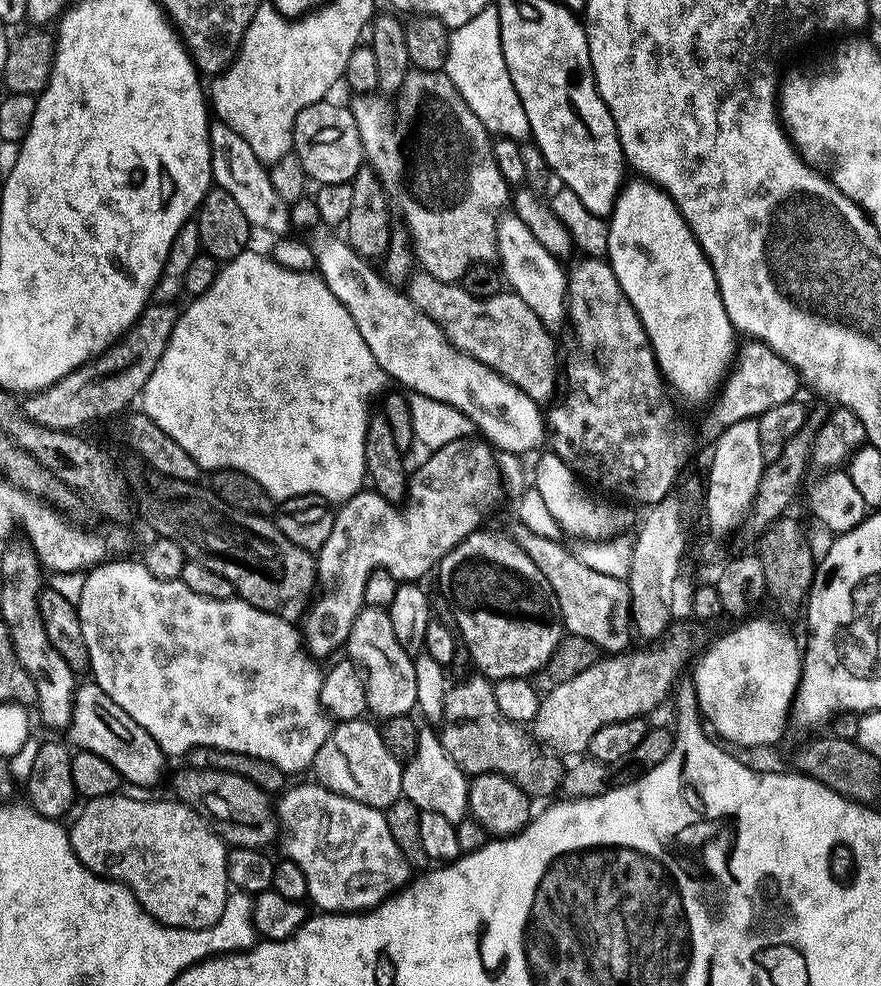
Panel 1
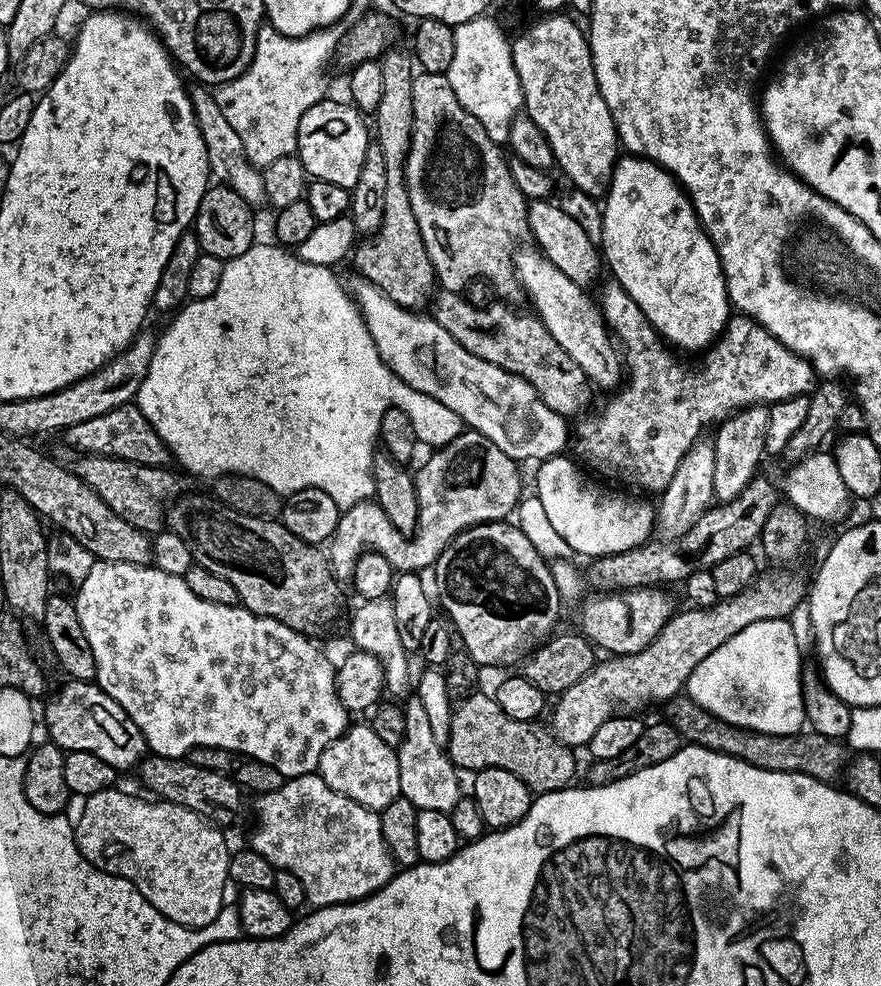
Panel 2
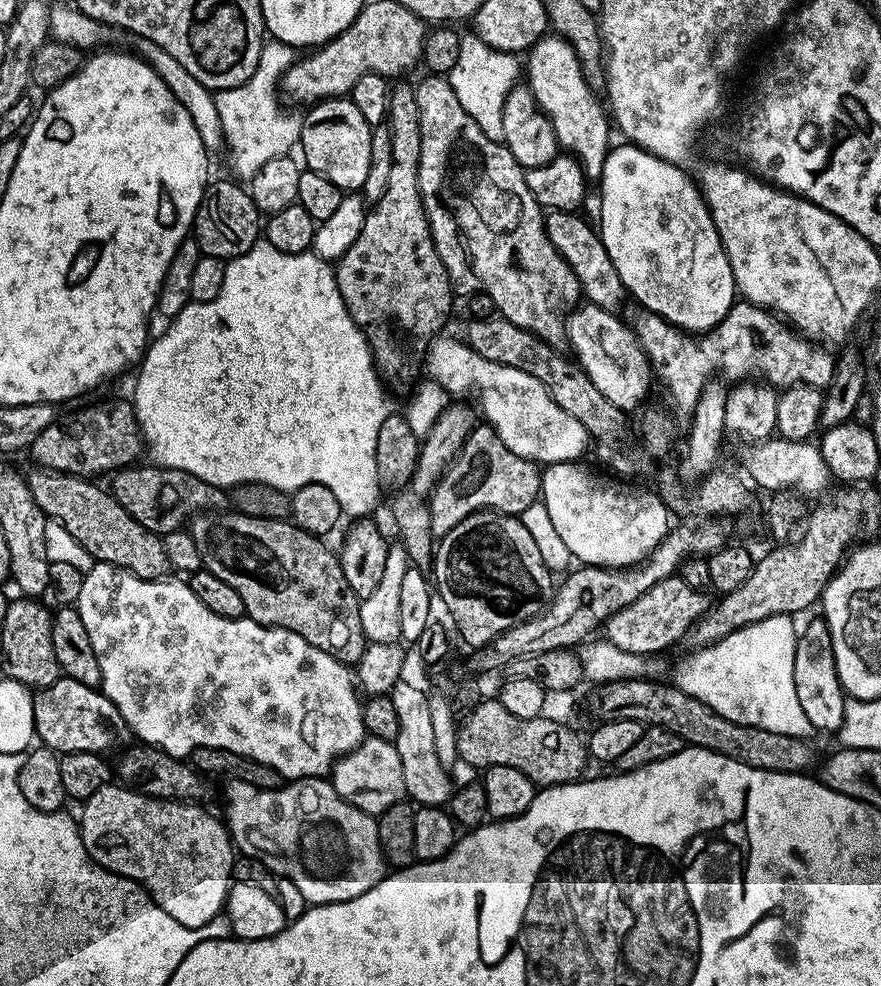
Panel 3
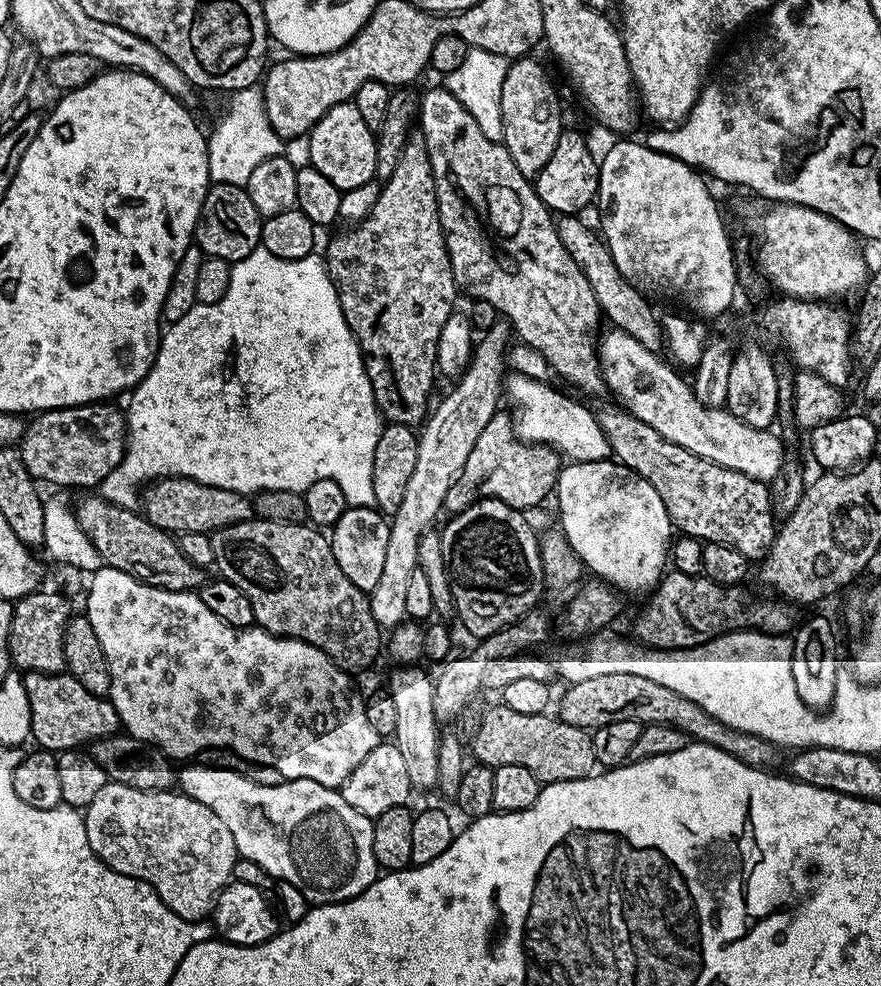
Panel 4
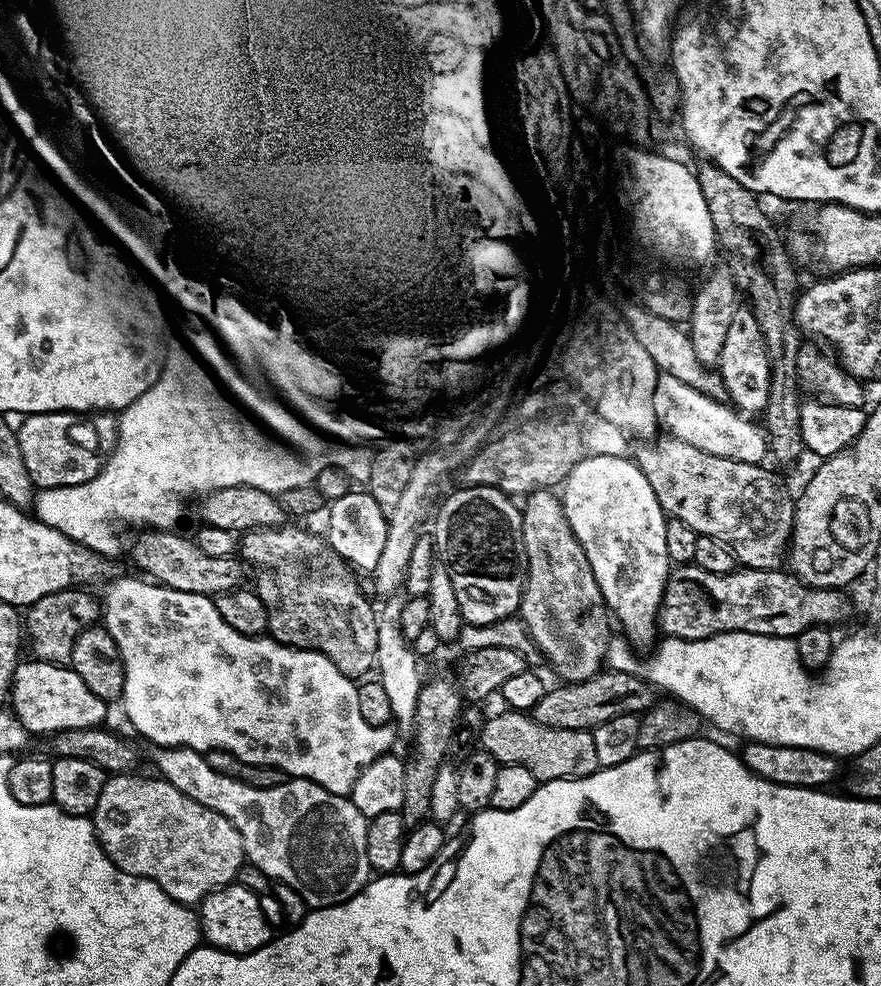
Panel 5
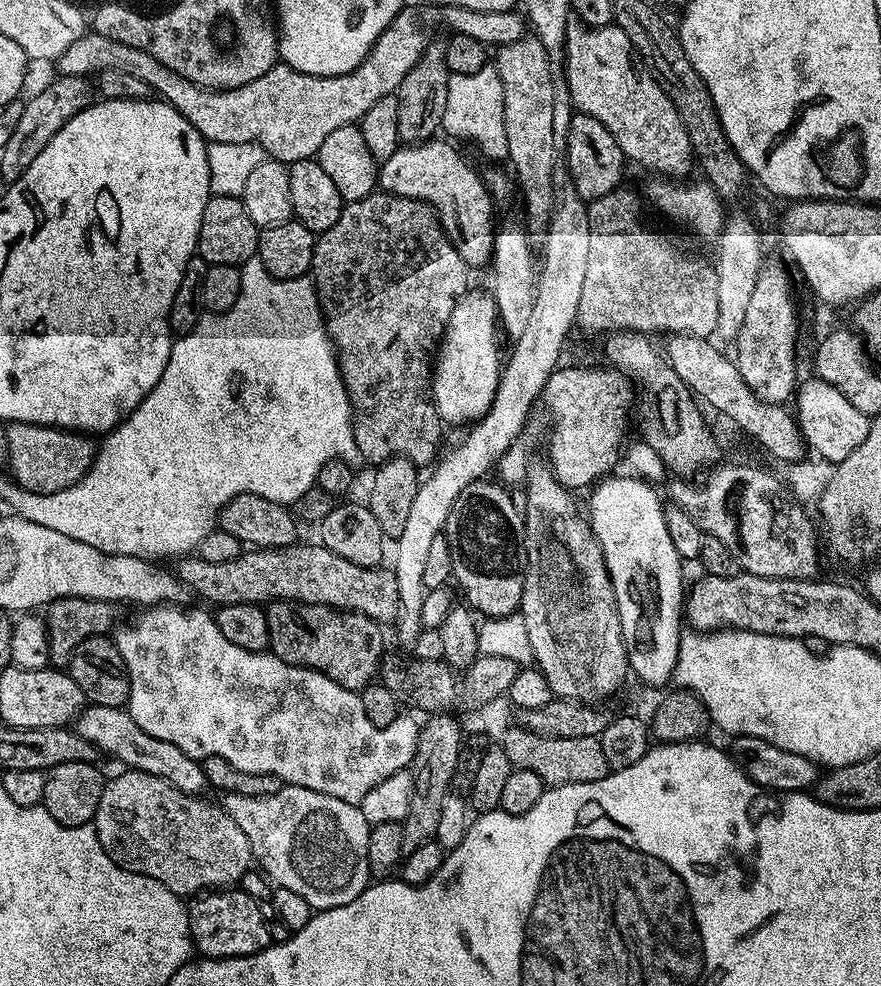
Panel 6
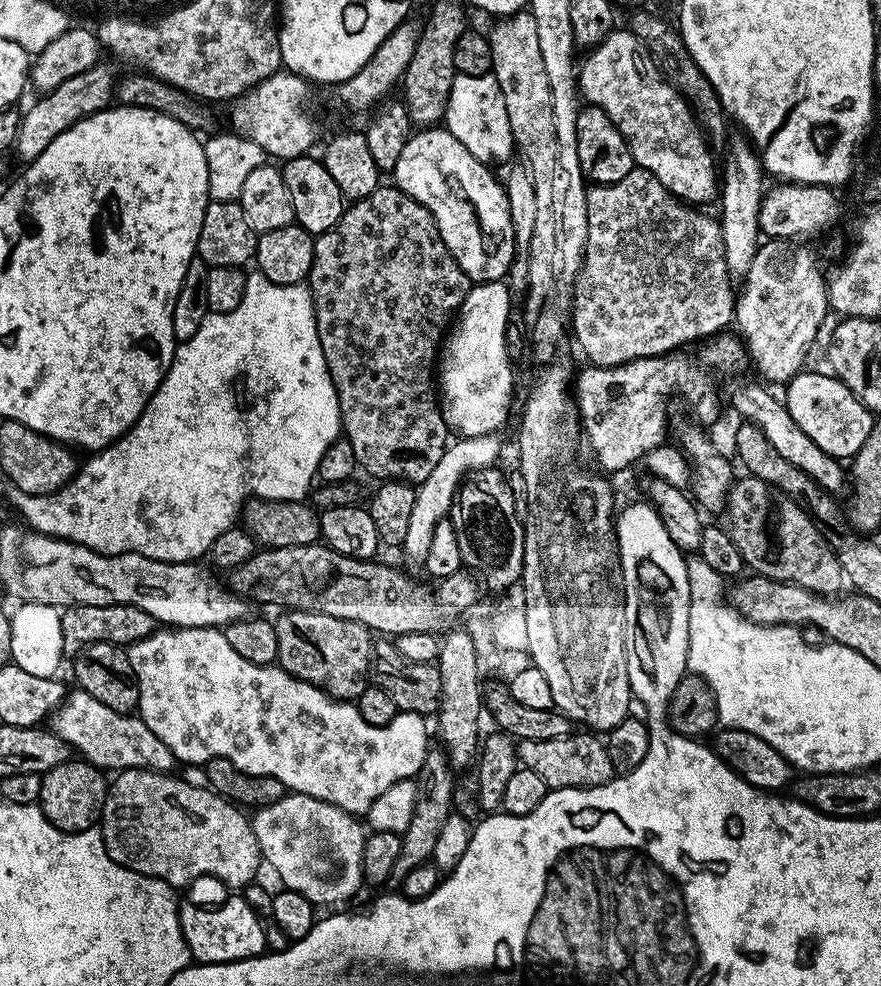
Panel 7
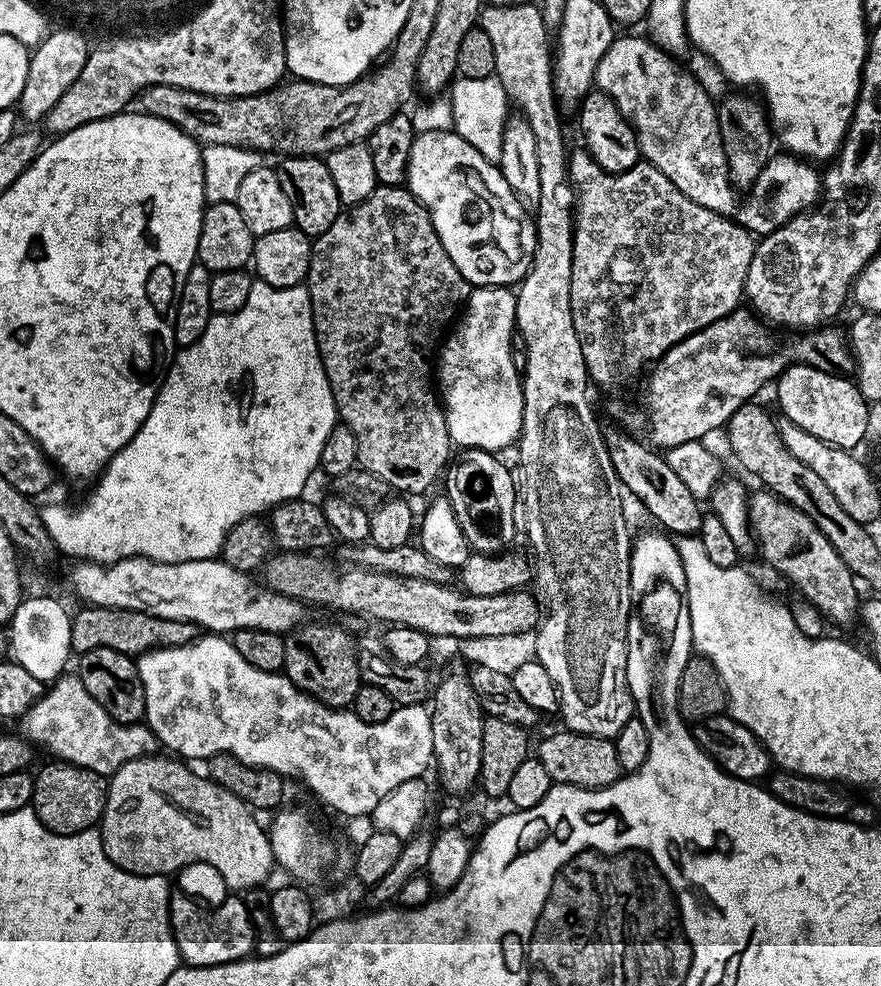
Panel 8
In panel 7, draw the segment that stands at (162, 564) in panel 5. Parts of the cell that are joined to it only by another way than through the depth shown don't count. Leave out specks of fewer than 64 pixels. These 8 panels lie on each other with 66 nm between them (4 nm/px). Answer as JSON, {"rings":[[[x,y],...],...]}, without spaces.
{"rings":[[[323,542],[289,548],[264,548],[257,551],[252,559],[242,562],[227,573],[227,587],[238,596],[260,604],[284,604],[285,609],[298,612],[321,612],[334,618],[346,618],[350,622],[362,622],[373,633],[395,638],[411,632],[443,633],[445,609],[436,600],[435,591],[415,584],[404,572],[388,564],[376,564],[375,559],[359,560],[346,554],[338,554]]]}

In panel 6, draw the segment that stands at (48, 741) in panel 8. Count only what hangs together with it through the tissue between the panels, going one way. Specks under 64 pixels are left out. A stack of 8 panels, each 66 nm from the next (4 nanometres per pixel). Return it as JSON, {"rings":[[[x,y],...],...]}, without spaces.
{"rings":[[[92,704],[85,707],[76,717],[74,727],[78,734],[82,734],[82,738],[86,738],[86,742],[94,742],[94,746],[100,749],[105,757],[113,756],[129,769],[168,780],[170,786],[182,790],[188,796],[205,791],[206,781],[201,761],[178,750],[174,742],[162,742],[162,738],[146,734],[146,730],[142,730],[142,726],[138,726],[138,722],[134,722],[134,718],[129,716],[127,711]]]}

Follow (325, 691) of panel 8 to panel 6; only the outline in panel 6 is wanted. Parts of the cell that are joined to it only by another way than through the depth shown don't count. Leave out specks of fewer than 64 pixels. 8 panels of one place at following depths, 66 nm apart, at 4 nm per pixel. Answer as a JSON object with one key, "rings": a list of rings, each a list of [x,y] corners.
{"rings":[[[294,600],[269,603],[266,611],[270,626],[268,648],[273,656],[282,658],[282,662],[312,668],[316,672],[326,674],[326,678],[338,682],[338,686],[357,694],[377,679],[378,669],[385,655],[384,636],[380,633],[381,625],[377,621],[363,616],[360,612],[346,612],[342,608],[331,608],[329,604],[299,604]]]}

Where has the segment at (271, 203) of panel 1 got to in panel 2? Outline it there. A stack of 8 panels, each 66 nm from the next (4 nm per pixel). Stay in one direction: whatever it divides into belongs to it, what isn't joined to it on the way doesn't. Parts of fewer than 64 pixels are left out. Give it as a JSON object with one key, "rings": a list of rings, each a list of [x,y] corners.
{"rings":[[[196,82],[188,88],[188,97],[192,103],[194,116],[198,122],[198,130],[202,134],[202,142],[206,142],[206,154],[208,155],[208,171],[213,177],[216,176],[223,187],[234,190],[238,198],[242,198],[249,206],[263,205],[264,177],[261,169],[250,162],[246,154],[246,146],[242,146],[242,138],[238,138],[234,126],[222,115],[222,109],[218,107],[215,95],[205,85]]]}

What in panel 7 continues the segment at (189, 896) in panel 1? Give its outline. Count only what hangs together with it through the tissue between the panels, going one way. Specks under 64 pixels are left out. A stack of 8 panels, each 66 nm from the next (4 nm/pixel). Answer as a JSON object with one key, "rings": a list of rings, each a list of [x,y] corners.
{"rings":[[[129,768],[121,771],[120,776],[115,781],[111,781],[108,789],[108,797],[104,799],[104,810],[102,813],[102,831],[104,834],[104,848],[110,854],[110,858],[114,858],[114,862],[118,862],[122,866],[126,866],[130,870],[134,870],[138,874],[146,874],[153,876],[159,880],[165,880],[166,883],[179,886],[179,884],[188,884],[191,880],[196,880],[199,876],[213,876],[216,880],[221,880],[224,884],[229,884],[232,890],[243,889],[245,885],[253,883],[257,879],[256,871],[259,870],[260,864],[262,868],[262,857],[260,847],[258,846],[258,838],[252,829],[251,819],[231,800],[227,800],[225,796],[220,796],[213,792],[207,786],[199,788],[196,784],[191,784],[188,780],[179,780],[176,774],[166,772],[150,772],[146,768]]]}

